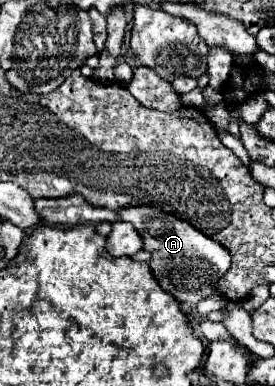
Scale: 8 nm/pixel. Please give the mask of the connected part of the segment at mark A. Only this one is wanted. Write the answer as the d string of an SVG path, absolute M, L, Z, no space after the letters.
M122 207L118 209L118 221L132 223L142 237L142 249L152 253L150 269L158 285L170 293L176 301L196 307L202 297L216 291L214 283L228 271L230 253L220 243L208 239L188 221L174 217L172 213L154 207Z

